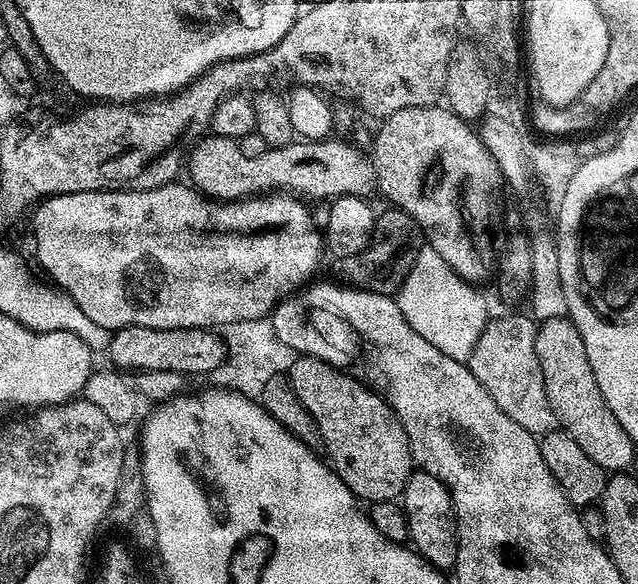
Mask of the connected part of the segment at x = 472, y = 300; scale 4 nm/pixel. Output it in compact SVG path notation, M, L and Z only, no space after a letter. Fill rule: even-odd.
M425 245L395 298L403 317L407 317L411 329L415 329L419 337L431 341L431 345L445 351L447 357L465 363L491 315L485 308L484 297L473 287L476 286L470 280L464 279L447 261L443 261L443 257L439 257L436 249Z

